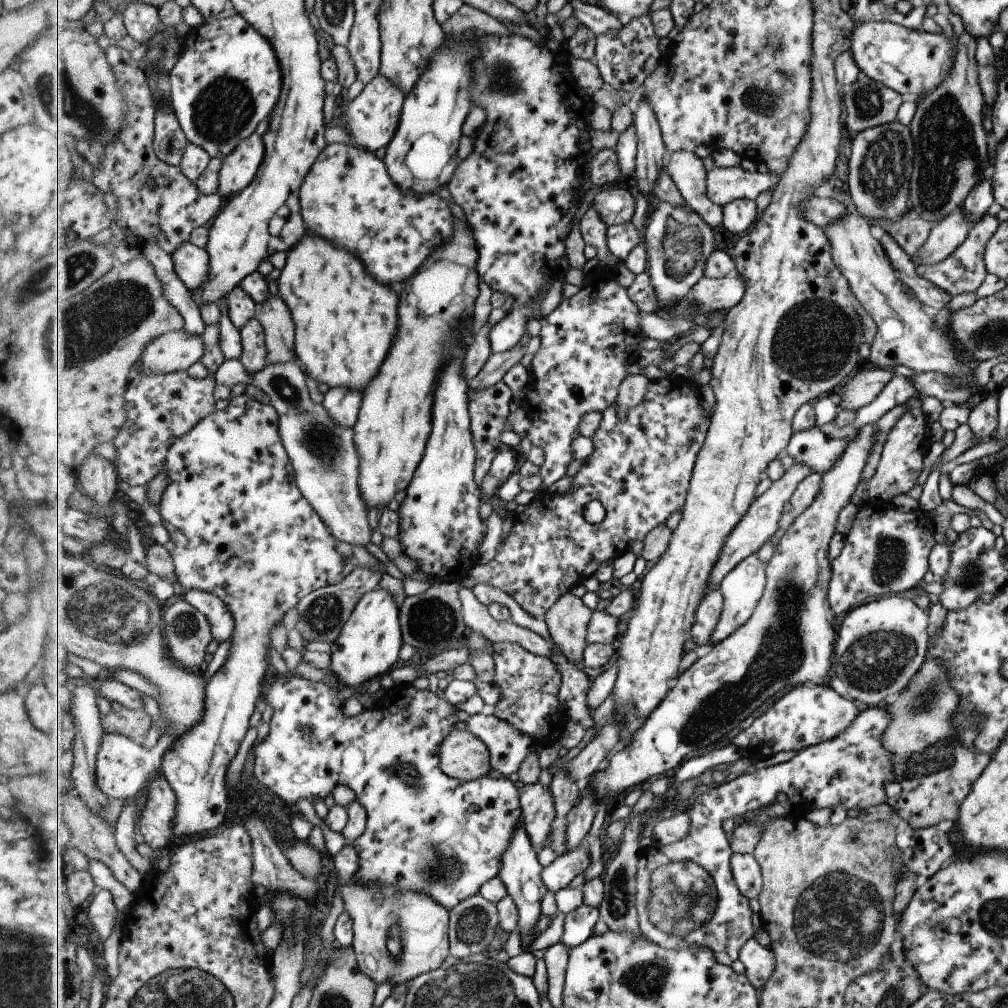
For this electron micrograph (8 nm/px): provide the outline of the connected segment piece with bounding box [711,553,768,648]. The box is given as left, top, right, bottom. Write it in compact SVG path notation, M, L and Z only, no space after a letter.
M752 554L742 560L721 582L720 591L725 597L726 603L723 609L722 619L719 626L715 628L714 644L711 648L729 638L738 628L749 622L753 612L761 599L767 586L767 565L768 562L759 560L757 554Z

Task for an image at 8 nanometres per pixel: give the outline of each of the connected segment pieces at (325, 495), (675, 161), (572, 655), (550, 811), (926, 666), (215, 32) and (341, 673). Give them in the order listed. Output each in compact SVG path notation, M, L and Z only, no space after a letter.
M226 360L216 372L219 385L235 386L250 380L270 398L270 404L279 413L279 426L283 444L288 452L295 471L299 490L314 505L327 523L327 528L339 541L365 549L371 543L373 532L370 524L367 502L363 500L359 476L362 475L362 457L355 446L354 428L343 428L320 403L313 402L307 388L306 371L297 366L295 360L287 364L268 364L261 372L248 378L246 368L240 360Z
M682 150L670 154L667 172L679 187L681 194L699 216L713 228L723 225L723 207L707 196L707 180L710 172L696 151Z
M569 591L545 616L551 637L561 648L565 658L579 670L584 670L585 667L583 655L588 645L587 633L593 615L594 611L588 600Z
M541 782L520 785L519 796L523 808L523 823L529 838L537 850L548 845L552 833L552 823L557 818L555 798L551 788L545 788Z
M924 656L921 668L906 687L882 704L891 720L883 731L881 744L891 756L894 781L901 786L894 809L913 829L931 827L941 820L955 822L959 804L989 762L987 754L963 748L955 739L951 718L957 712L959 696L949 686L947 676L951 674L937 658Z
M235 14L231 18L203 22L189 30L182 39L183 56L170 72L171 103L183 130L191 143L206 148L212 158L225 159L250 136L263 120L269 120L278 106L283 90L282 63L278 51L254 25Z
M377 588L369 594L365 594L359 601L357 608L353 611L353 616L342 628L339 638L332 644L331 652L331 672L338 681L340 687L347 686L355 691L361 686L366 686L371 680L379 680L384 674L389 674L391 668L399 662L399 652L404 644L402 626L400 621L400 606L393 598L391 592Z

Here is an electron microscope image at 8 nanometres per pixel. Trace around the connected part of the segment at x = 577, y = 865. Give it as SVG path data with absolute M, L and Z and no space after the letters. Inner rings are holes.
M582 846L569 850L565 854L558 855L557 858L543 869L542 878L549 891L559 892L567 888L575 876L583 874L591 864L589 848L586 850Z

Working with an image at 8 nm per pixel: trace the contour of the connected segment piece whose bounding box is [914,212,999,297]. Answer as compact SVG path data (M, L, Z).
M985 212L979 220L972 224L965 240L947 258L932 265L915 265L915 274L937 285L941 290L949 292L951 297L963 292L975 292L987 274L983 264L983 248L985 248L985 242L995 232L998 223L996 216Z

